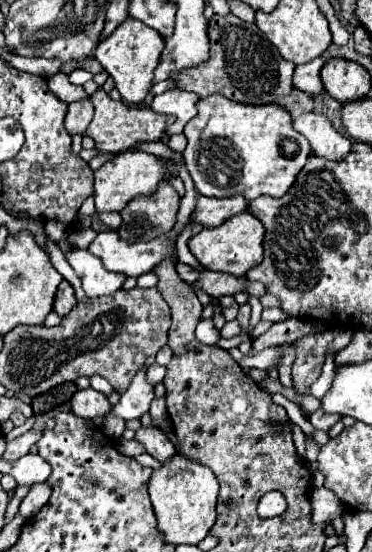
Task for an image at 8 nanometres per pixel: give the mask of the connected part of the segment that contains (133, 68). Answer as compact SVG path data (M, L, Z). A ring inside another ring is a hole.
M128 17L124 23L114 29L110 37L106 37L94 51L94 57L100 61L100 65L110 73L110 77L116 83L116 89L120 91L122 99L128 103L142 103L152 87L152 73L156 65L160 63L160 55L164 51L164 39L158 35L156 29Z

